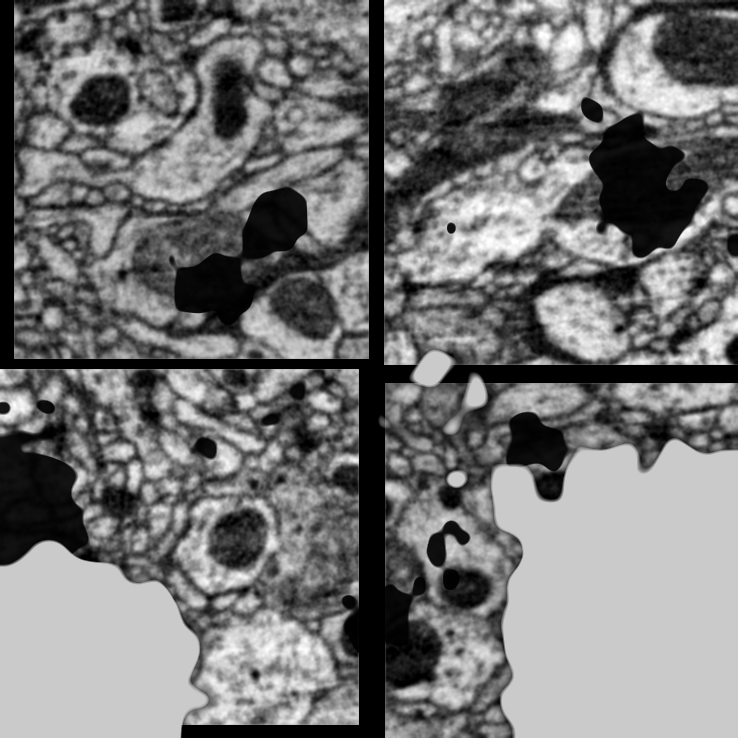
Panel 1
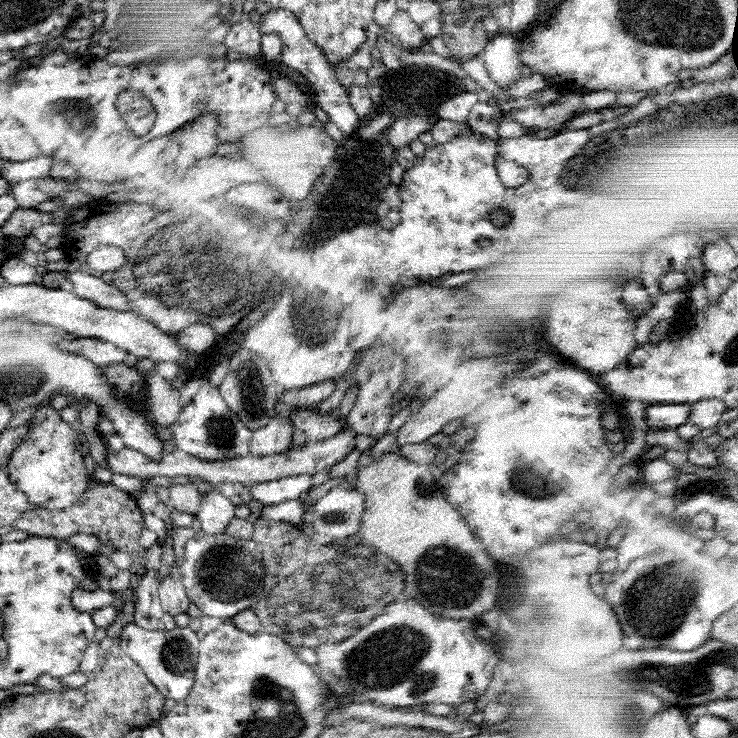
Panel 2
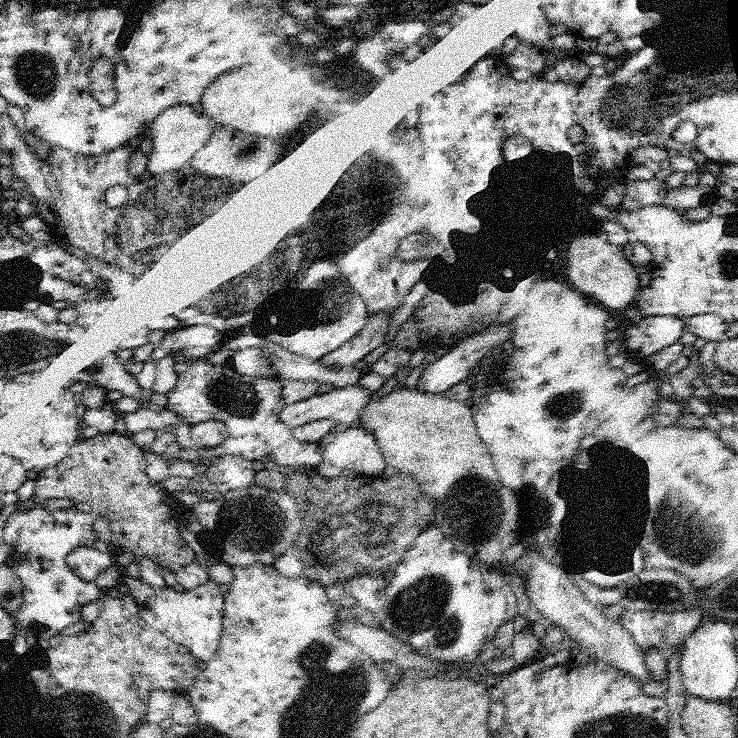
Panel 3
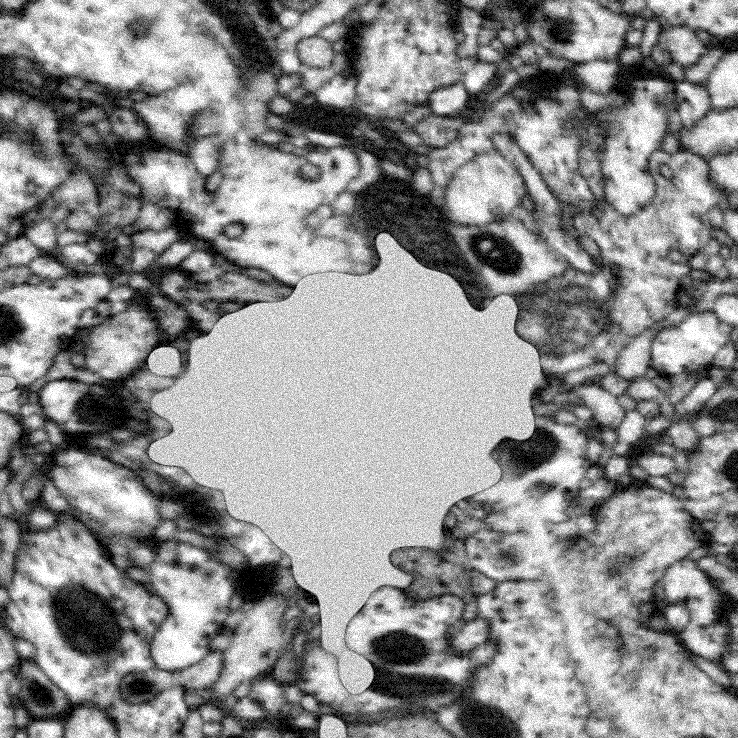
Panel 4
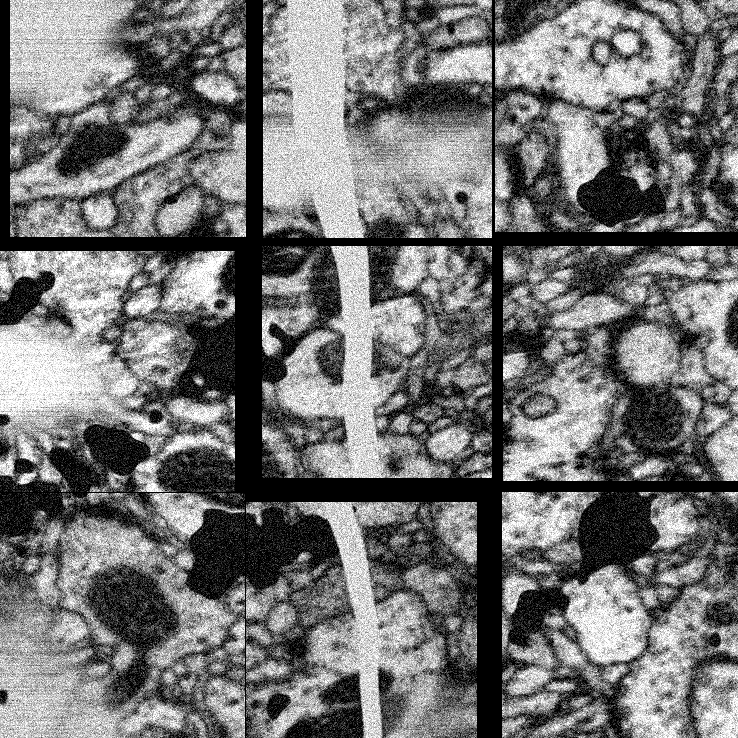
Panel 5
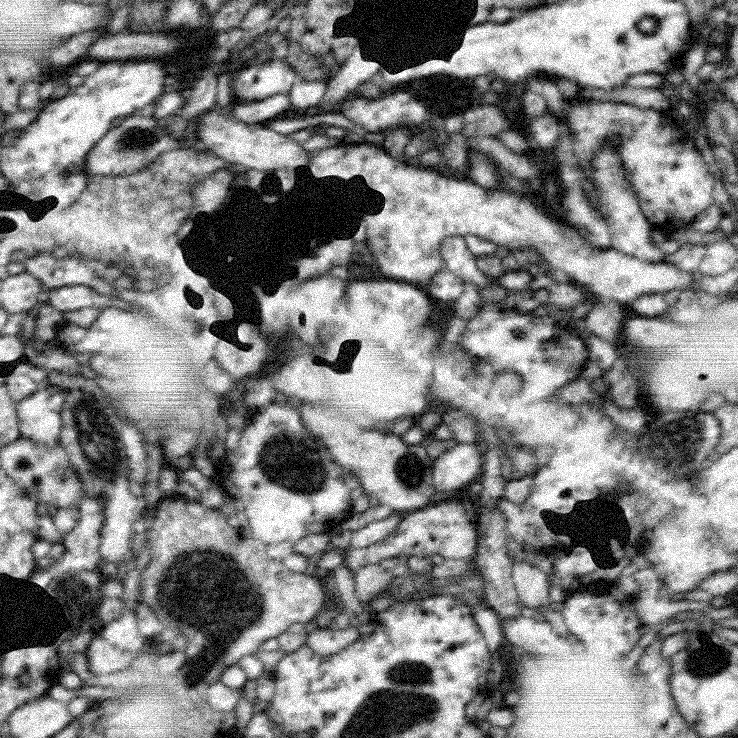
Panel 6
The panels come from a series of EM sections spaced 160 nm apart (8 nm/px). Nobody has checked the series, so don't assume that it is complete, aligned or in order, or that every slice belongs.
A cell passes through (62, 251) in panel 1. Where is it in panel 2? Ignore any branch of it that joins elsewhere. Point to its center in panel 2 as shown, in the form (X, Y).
(87, 287)

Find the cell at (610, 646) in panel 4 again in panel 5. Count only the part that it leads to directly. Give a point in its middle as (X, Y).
(154, 714)

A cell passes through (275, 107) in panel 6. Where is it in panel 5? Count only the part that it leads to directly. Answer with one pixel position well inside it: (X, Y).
(95, 156)

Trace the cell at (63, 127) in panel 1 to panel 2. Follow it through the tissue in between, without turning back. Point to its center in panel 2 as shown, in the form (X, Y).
(15, 146)

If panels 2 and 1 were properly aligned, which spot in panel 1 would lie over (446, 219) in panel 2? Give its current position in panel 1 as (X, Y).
(462, 235)

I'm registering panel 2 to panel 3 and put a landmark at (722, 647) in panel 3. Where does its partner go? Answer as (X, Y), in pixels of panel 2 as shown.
(672, 727)

